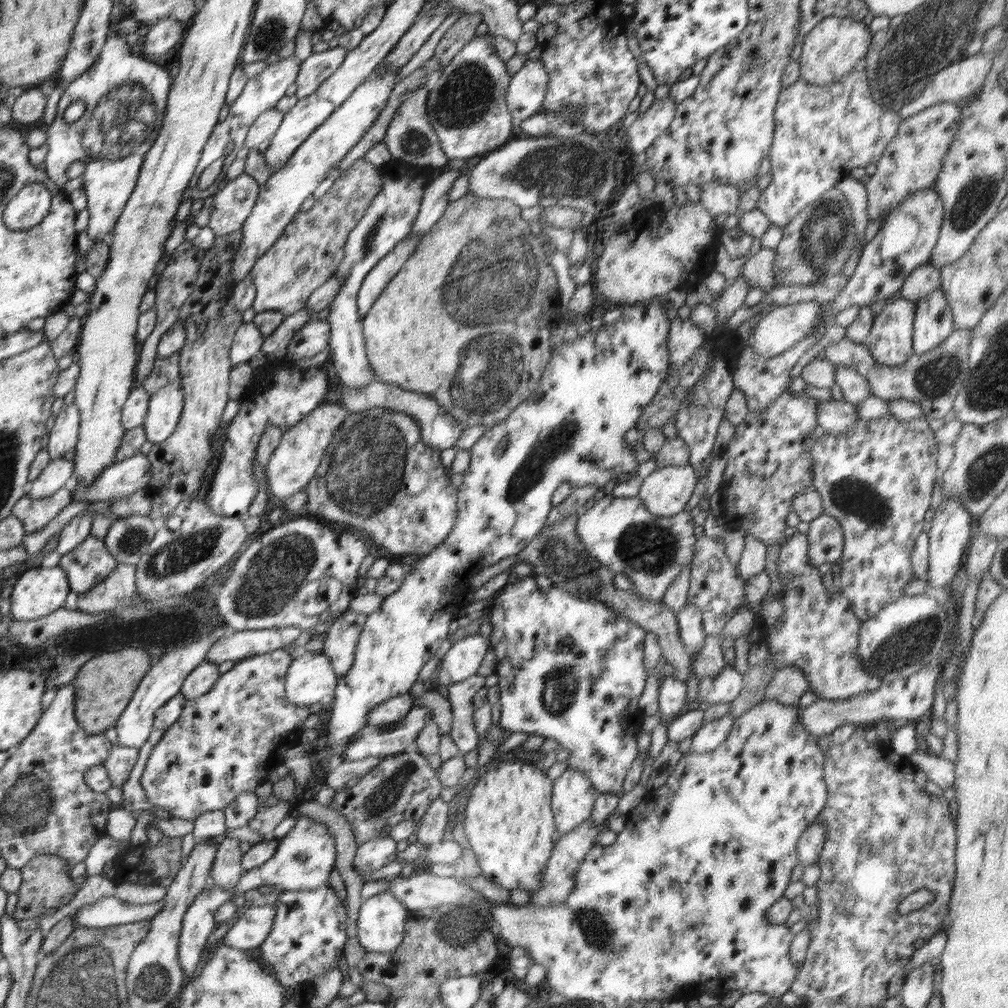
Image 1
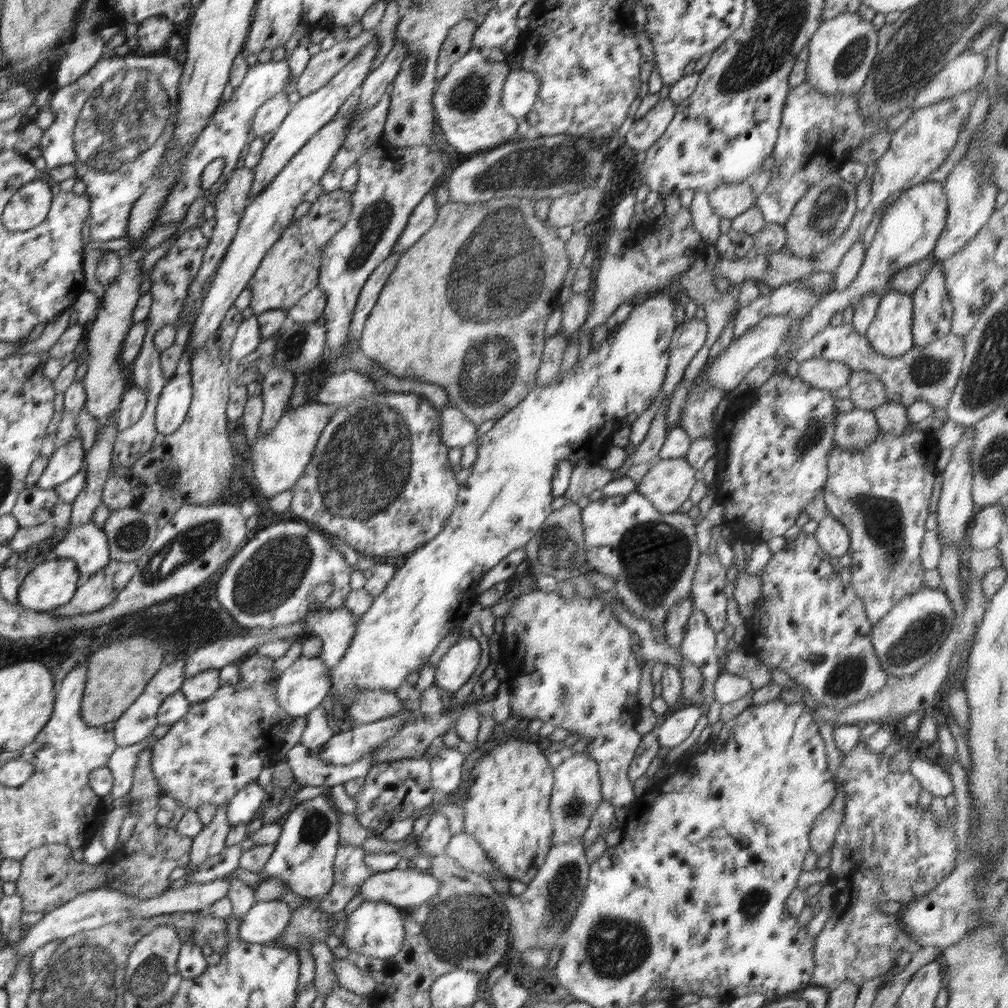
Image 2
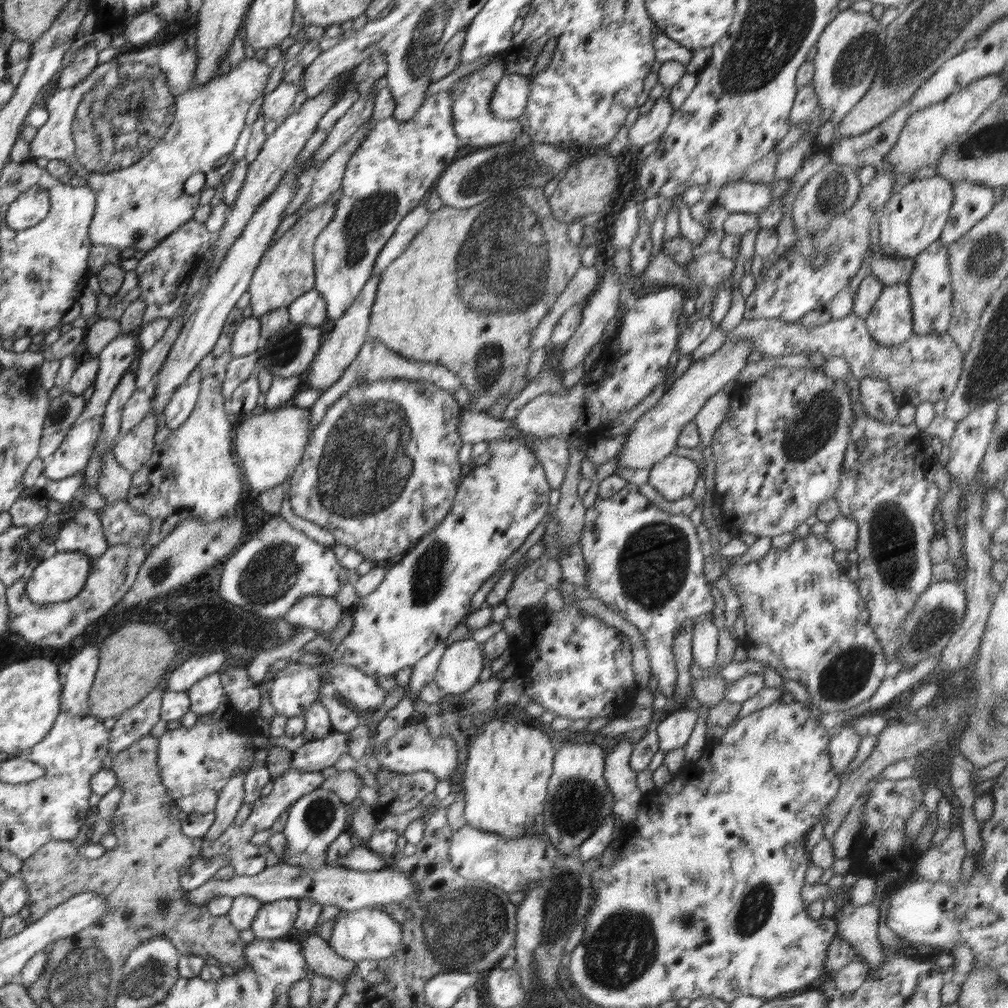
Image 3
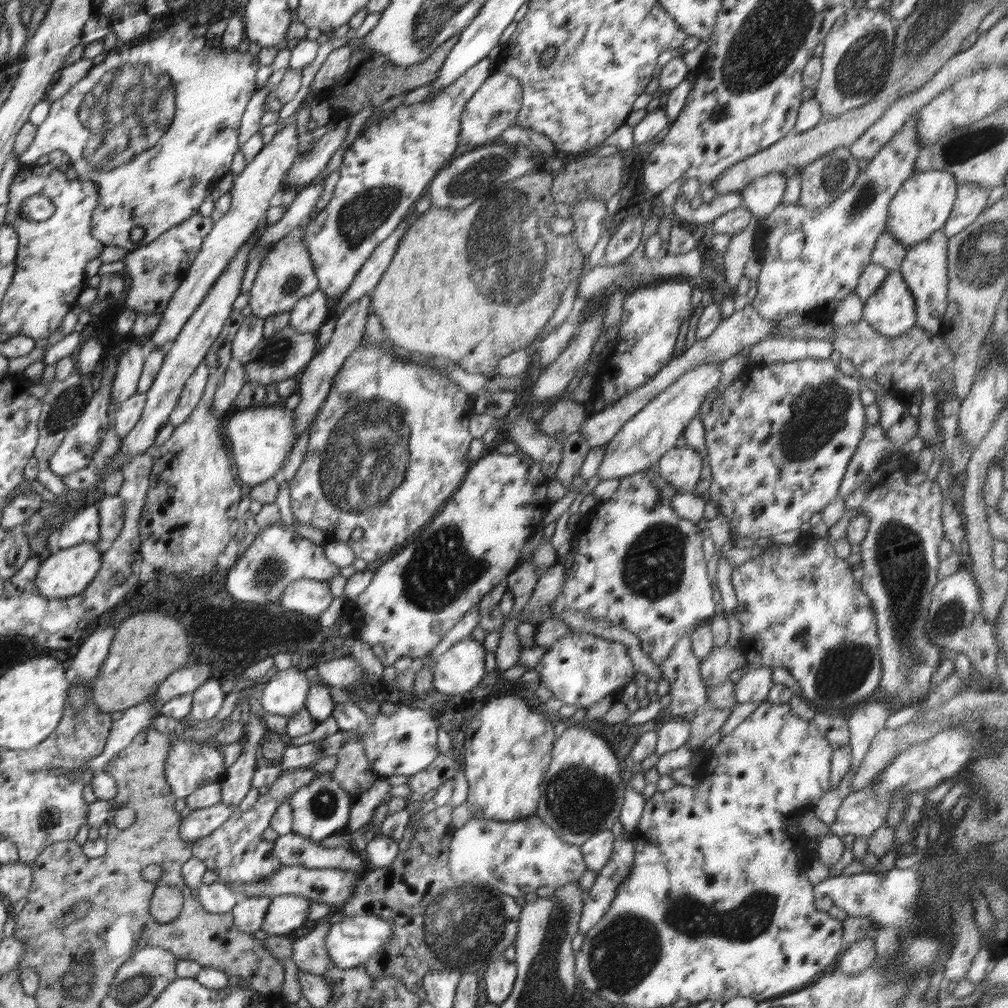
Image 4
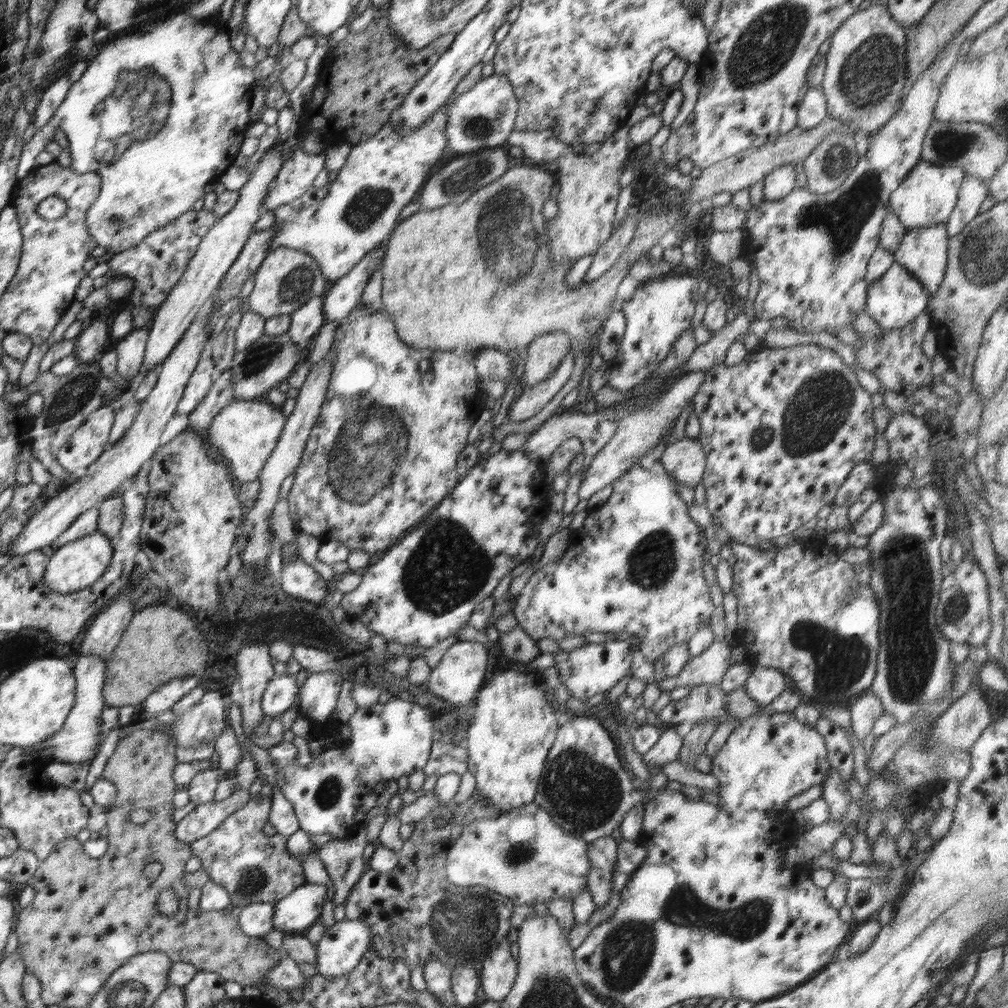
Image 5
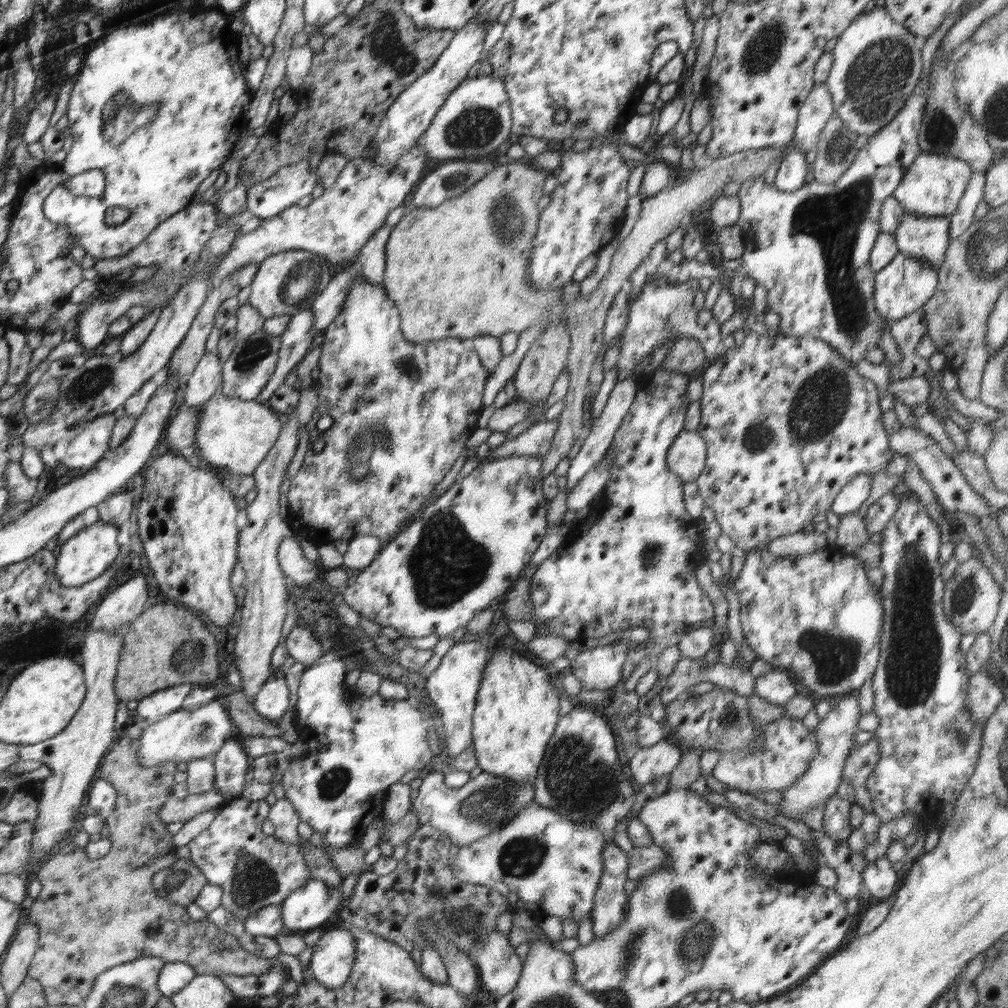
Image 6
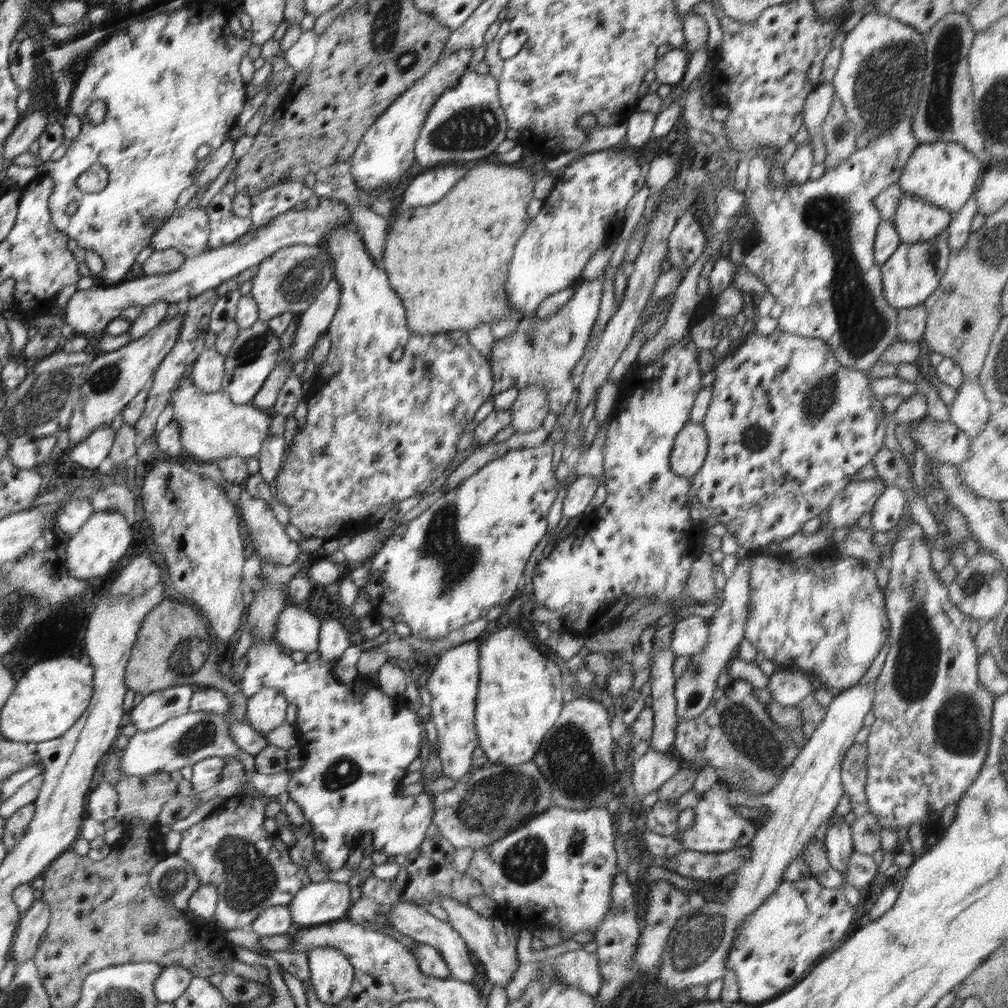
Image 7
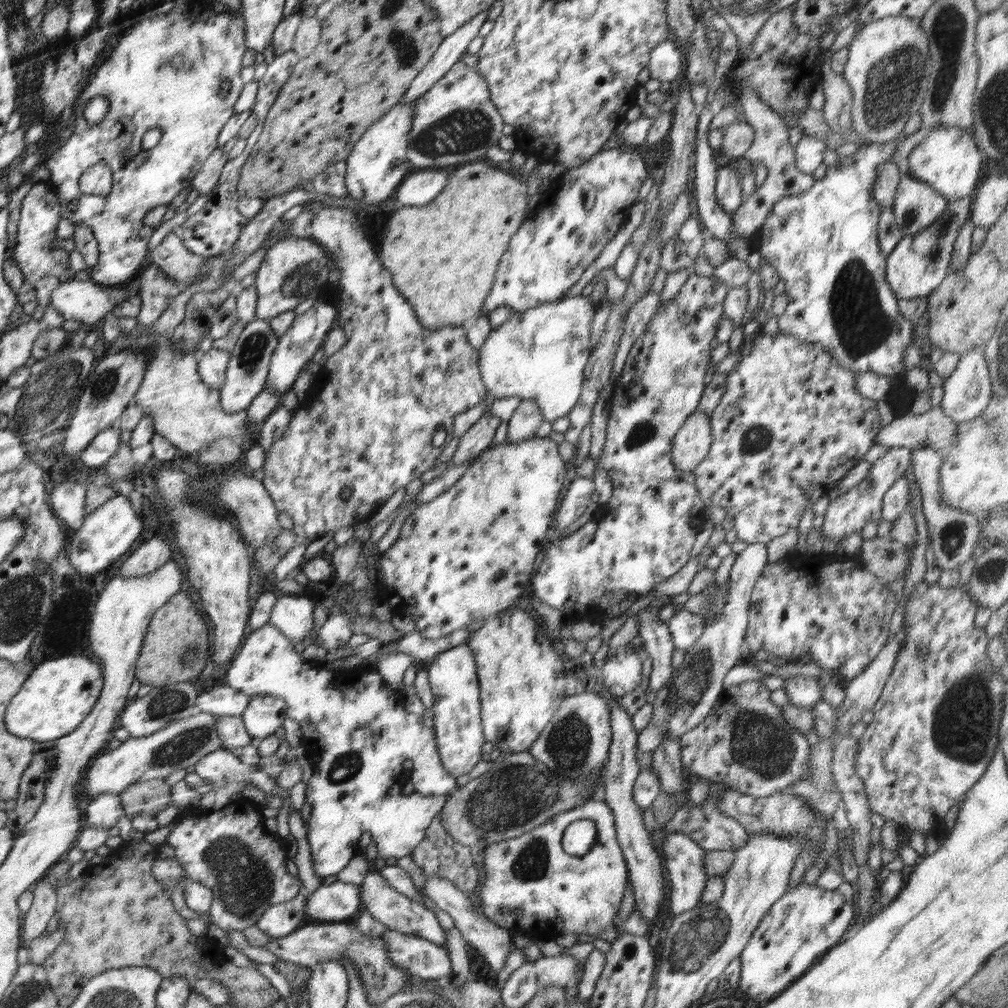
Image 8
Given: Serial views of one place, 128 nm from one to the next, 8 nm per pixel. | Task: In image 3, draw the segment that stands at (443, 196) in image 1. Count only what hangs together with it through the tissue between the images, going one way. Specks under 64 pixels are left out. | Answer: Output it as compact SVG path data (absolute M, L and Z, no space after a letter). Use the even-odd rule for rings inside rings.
M423 201L404 216L394 234L382 247L371 276L382 274L384 269L408 248L414 237L426 226L430 215L431 212L428 211L425 201Z

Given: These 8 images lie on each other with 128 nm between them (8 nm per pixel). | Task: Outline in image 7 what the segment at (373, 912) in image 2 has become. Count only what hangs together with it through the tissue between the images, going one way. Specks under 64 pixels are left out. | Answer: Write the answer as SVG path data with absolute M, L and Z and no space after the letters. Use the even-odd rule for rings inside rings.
M318 947L307 954L310 978L318 999L336 1006L348 994L352 984L353 966L349 958L337 948Z

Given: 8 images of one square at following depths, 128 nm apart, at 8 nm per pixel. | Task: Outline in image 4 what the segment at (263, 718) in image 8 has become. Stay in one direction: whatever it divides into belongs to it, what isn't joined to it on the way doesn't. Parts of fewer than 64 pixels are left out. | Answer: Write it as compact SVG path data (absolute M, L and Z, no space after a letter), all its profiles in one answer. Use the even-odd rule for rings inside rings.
M291 667L278 671L264 684L261 706L270 714L287 718L305 708L311 687L301 668Z

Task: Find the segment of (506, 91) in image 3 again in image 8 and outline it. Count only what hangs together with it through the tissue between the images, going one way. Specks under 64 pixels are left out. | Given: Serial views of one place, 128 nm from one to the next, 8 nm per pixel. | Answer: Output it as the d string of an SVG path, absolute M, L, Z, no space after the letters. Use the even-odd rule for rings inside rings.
M459 61L414 102L406 156L411 166L421 169L450 164L466 165L485 156L493 146L499 146L502 129L503 120L491 102L486 80L476 69Z

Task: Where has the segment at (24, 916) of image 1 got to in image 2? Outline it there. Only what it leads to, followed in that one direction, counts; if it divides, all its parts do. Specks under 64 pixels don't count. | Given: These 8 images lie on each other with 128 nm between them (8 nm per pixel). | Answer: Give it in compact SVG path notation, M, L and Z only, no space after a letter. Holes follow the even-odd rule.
M151 747L138 755L133 774L133 785L128 794L130 813L138 817L130 839L122 844L118 860L105 860L90 866L72 858L72 851L61 844L48 844L31 851L21 860L21 875L15 880L16 890L22 897L23 912L50 912L80 893L92 889L112 889L141 901L154 898L168 890L170 874L176 868L185 867L190 860L192 839L180 835L175 829L162 828L156 821L159 811L156 804L162 797L155 775L151 769Z

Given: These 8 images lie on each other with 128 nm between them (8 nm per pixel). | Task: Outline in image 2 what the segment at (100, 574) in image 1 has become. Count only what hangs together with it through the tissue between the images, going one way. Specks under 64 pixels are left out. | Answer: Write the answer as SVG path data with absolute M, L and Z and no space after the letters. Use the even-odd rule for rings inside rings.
M90 521L78 527L69 528L65 538L54 548L56 559L72 559L80 570L80 586L97 571L108 565L109 545L104 530Z

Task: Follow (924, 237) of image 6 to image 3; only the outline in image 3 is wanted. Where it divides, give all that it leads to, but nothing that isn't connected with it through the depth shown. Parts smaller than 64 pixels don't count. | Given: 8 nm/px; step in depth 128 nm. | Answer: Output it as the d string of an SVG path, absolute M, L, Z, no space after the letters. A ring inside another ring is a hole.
M940 240L933 242L915 257L915 267L907 282L911 296L914 335L942 335L947 333L953 306L951 303L951 276L949 254Z

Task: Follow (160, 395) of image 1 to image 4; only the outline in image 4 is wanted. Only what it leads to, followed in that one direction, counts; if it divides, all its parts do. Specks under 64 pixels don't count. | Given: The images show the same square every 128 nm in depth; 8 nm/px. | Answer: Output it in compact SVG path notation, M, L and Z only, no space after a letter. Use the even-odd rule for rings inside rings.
M202 360L196 367L196 370L190 375L190 378L186 381L178 402L170 413L168 421L174 427L178 427L179 424L182 424L190 416L194 407L199 403L205 391L208 377L209 372L206 362Z

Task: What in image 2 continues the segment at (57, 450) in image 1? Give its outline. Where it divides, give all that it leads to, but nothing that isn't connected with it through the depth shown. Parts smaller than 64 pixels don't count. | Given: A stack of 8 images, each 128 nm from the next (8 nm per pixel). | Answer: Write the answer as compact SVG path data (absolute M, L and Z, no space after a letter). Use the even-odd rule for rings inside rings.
M83 380L74 381L64 393L63 418L56 427L56 446L66 446L79 434L76 427L78 412L86 402Z

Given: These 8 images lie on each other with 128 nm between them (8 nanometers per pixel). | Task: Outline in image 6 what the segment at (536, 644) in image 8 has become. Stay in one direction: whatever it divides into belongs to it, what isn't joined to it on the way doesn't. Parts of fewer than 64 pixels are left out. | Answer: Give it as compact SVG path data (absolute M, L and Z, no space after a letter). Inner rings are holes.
M497 648L493 653L488 658L489 662L486 663L477 692L471 746L475 750L475 759L480 770L495 774L503 782L513 780L519 786L531 786L536 782L548 741L552 738L561 717L561 687L551 681L554 674L545 663L543 666L536 666L534 662L530 662L524 656L519 656L512 649Z

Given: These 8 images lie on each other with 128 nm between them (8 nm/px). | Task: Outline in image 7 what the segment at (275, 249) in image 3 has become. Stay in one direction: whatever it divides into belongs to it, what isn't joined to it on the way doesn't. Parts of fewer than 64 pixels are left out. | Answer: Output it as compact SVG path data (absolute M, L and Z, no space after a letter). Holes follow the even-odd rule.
M293 244L286 248L281 248L272 256L264 259L257 265L257 273L253 277L251 295L254 297L258 307L260 320L269 321L275 316L280 316L284 311L289 313L303 313L308 304L292 304L292 306L274 306L274 294L280 288L282 280L286 274L302 260L318 254L320 250L316 246L307 244Z

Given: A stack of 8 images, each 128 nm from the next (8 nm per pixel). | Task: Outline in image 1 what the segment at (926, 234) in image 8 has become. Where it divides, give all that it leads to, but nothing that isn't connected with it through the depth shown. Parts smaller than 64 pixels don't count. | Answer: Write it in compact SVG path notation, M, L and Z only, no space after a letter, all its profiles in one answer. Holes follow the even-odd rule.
M900 295L888 299L872 323L868 337L862 342L871 352L873 359L884 366L898 366L913 355L913 322L917 303Z

